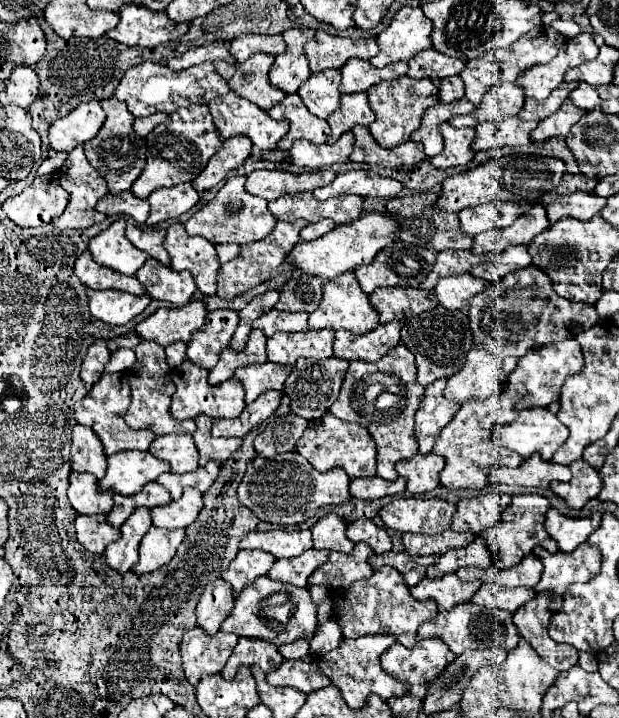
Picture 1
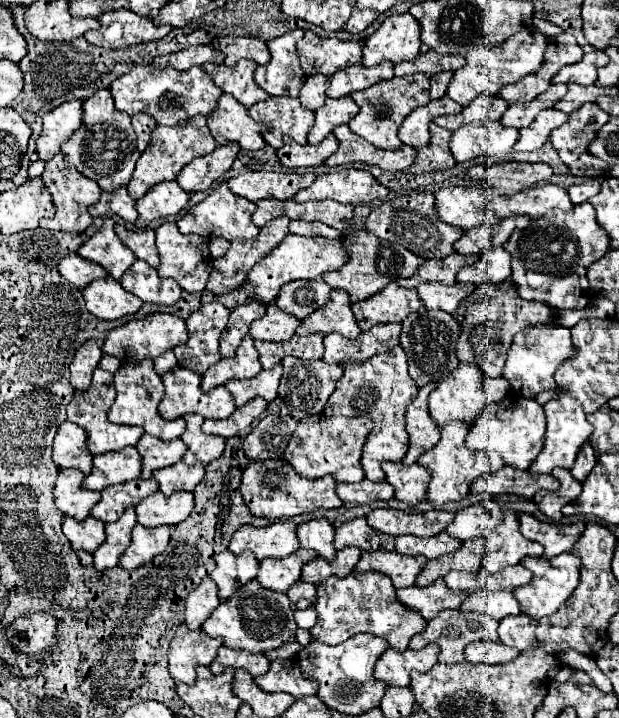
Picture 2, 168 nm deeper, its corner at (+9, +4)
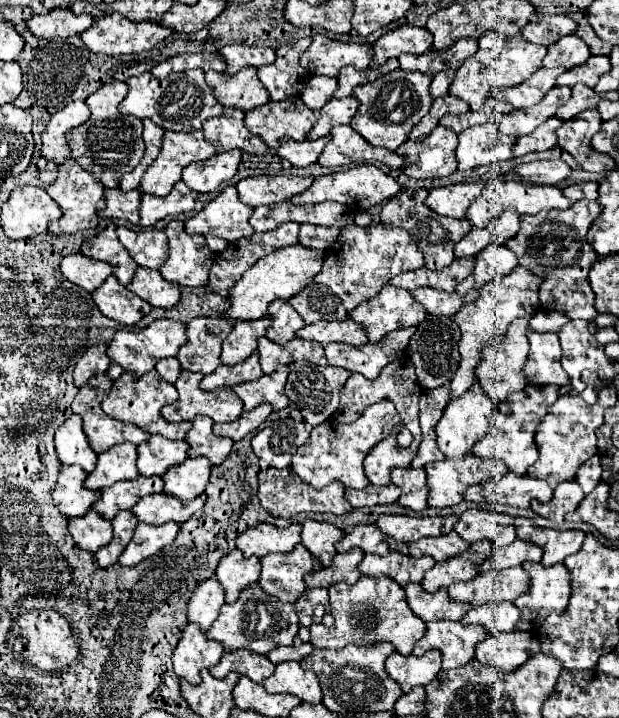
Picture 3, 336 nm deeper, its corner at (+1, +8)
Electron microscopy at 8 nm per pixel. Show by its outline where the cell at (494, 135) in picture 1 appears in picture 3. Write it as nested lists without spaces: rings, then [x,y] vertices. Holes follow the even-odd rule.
[[[492,122],[466,128],[458,134],[458,170],[470,170],[482,164],[510,160],[514,144],[516,138],[500,134]]]

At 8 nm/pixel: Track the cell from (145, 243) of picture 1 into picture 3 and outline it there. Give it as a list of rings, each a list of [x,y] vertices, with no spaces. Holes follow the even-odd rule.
[[[120,226],[116,228],[116,232],[130,256],[138,262],[138,266],[160,268],[160,264],[164,264],[164,260],[168,258],[168,238],[162,230],[134,232]]]

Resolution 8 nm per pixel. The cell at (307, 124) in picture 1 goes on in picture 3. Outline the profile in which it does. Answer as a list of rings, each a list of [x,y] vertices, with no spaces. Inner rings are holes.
[[[298,96],[280,102],[272,100],[260,108],[254,108],[254,112],[246,112],[248,130],[260,136],[272,150],[280,146],[280,138],[284,136],[294,140],[308,138],[314,124],[316,112],[312,112]]]

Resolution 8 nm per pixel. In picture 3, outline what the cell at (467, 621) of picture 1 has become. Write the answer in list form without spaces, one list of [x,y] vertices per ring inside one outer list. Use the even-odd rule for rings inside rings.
[[[428,622],[426,624],[428,630],[424,634],[424,638],[420,638],[412,650],[412,654],[416,656],[422,656],[426,650],[440,650],[442,652],[442,668],[444,670],[450,670],[450,668],[458,668],[458,666],[464,666],[468,664],[472,658],[474,658],[474,648],[476,644],[486,638],[488,632],[484,632],[484,628],[480,628],[478,624],[462,624],[462,622]]]

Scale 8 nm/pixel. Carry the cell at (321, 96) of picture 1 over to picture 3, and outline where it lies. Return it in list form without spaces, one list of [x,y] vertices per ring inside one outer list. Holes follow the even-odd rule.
[[[312,76],[308,80],[304,92],[300,94],[300,98],[304,100],[306,106],[310,106],[310,110],[320,110],[328,100],[332,100],[336,86],[338,86],[336,78]]]

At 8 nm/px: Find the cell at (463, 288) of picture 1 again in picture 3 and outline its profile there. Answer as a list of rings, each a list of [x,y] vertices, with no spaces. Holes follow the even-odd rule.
[[[416,288],[412,296],[428,310],[428,314],[454,316],[460,310],[460,306],[464,306],[466,302],[474,302],[478,298],[478,290],[460,296],[456,292],[440,292],[436,288]]]

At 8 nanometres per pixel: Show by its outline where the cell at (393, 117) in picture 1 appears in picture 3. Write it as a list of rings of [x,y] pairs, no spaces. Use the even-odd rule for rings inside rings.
[[[394,70],[386,76],[380,76],[374,82],[362,84],[354,88],[354,96],[360,100],[360,110],[352,118],[350,126],[362,134],[372,146],[380,146],[386,150],[396,150],[402,142],[406,142],[410,128],[428,114],[432,106],[432,96],[428,92],[430,76],[422,72],[406,72],[406,70]]]

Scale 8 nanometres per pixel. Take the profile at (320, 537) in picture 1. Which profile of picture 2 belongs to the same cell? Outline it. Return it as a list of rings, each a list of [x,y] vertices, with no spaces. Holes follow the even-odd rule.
[[[320,518],[320,520],[304,522],[298,526],[296,536],[298,536],[298,542],[302,548],[314,550],[324,560],[330,562],[336,556],[336,550],[332,544],[334,542],[334,526],[328,520]]]

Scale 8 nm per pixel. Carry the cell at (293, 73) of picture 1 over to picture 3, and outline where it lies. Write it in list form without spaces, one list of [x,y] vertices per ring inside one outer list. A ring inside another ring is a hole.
[[[302,38],[284,48],[276,48],[276,62],[258,70],[258,78],[272,100],[300,96],[304,84],[310,80],[308,72],[300,66],[300,56],[310,44],[310,38]]]

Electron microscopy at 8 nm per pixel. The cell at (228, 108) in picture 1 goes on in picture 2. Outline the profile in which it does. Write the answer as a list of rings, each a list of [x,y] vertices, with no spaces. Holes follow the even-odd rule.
[[[220,96],[216,112],[208,116],[206,124],[218,146],[236,142],[242,150],[252,152],[266,146],[260,136],[260,132],[264,132],[264,124],[256,124],[248,116],[248,110],[238,100],[232,100],[232,96]]]

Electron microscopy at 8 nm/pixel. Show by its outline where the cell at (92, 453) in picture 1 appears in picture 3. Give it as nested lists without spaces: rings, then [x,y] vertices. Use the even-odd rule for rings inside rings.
[[[70,416],[56,430],[56,452],[62,464],[78,464],[86,472],[92,472],[96,466],[96,452],[90,448],[80,416]]]

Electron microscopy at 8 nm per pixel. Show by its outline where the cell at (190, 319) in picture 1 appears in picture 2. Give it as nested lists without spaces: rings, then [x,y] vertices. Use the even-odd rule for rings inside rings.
[[[150,314],[142,320],[132,320],[128,324],[114,328],[106,336],[102,352],[118,358],[120,362],[130,362],[130,360],[142,360],[142,358],[156,358],[162,352],[172,350],[184,342],[186,342],[186,324],[182,318],[172,314]]]

